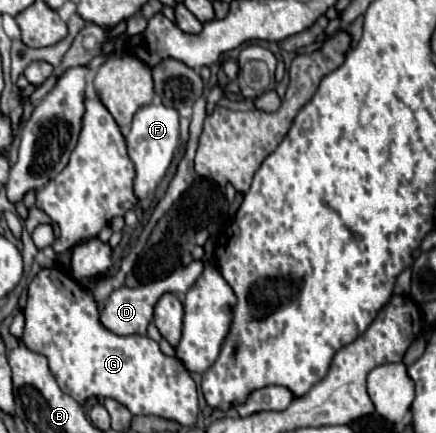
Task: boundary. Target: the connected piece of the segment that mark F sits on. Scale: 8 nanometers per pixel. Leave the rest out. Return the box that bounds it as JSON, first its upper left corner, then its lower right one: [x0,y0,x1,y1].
[126,105,180,201]

